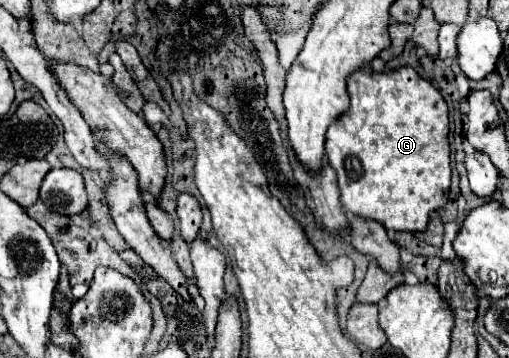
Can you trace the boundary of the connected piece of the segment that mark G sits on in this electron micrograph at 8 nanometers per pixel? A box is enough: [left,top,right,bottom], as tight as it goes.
[326,67,450,233]

